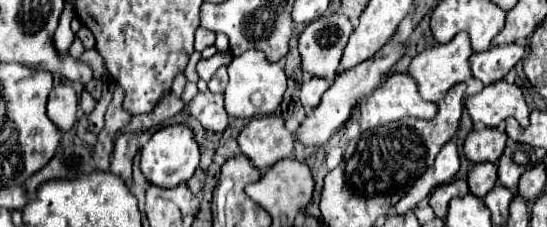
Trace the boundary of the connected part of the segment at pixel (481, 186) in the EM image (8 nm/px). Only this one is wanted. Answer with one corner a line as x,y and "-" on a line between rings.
476,163
468,173
470,191
480,199
496,185
496,181
498,181
498,175
496,175
494,163

